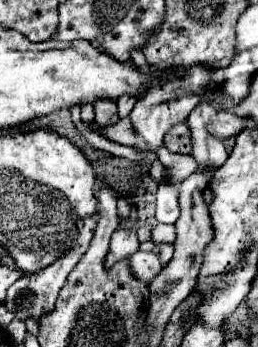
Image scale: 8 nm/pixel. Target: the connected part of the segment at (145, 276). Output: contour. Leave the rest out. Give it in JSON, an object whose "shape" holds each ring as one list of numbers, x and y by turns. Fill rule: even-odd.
{"shape":[[136,251,132,257,130,257,130,269,134,275,138,275,142,281,150,281,160,269,162,269,162,263,160,263,160,255,150,251,150,253,144,253,144,251]]}

